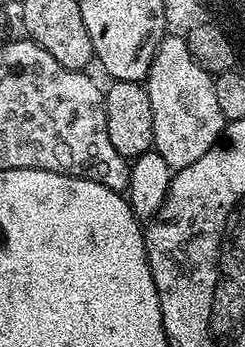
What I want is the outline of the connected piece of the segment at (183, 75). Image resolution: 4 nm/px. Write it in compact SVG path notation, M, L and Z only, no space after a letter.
M166 34L149 67L147 87L151 114L155 114L153 148L167 162L170 170L186 168L203 158L207 150L220 141L227 121L215 99L214 77L193 61L188 39L184 35Z

